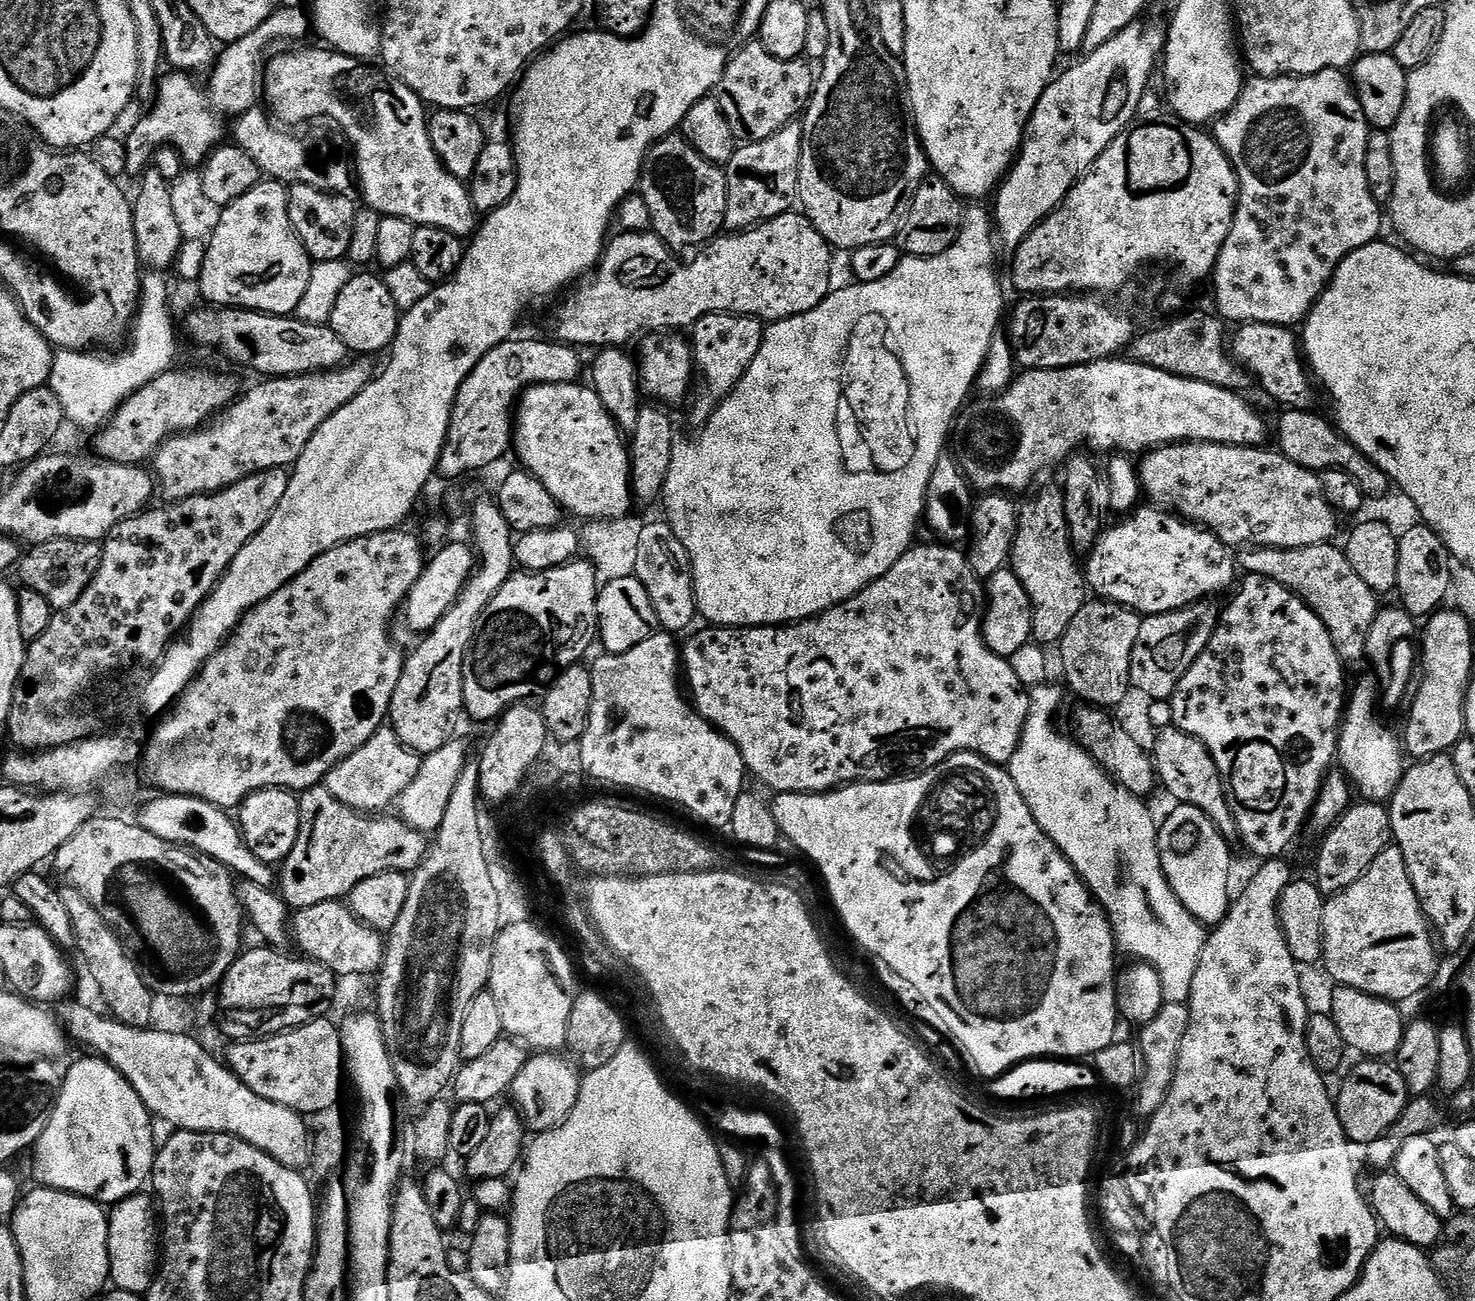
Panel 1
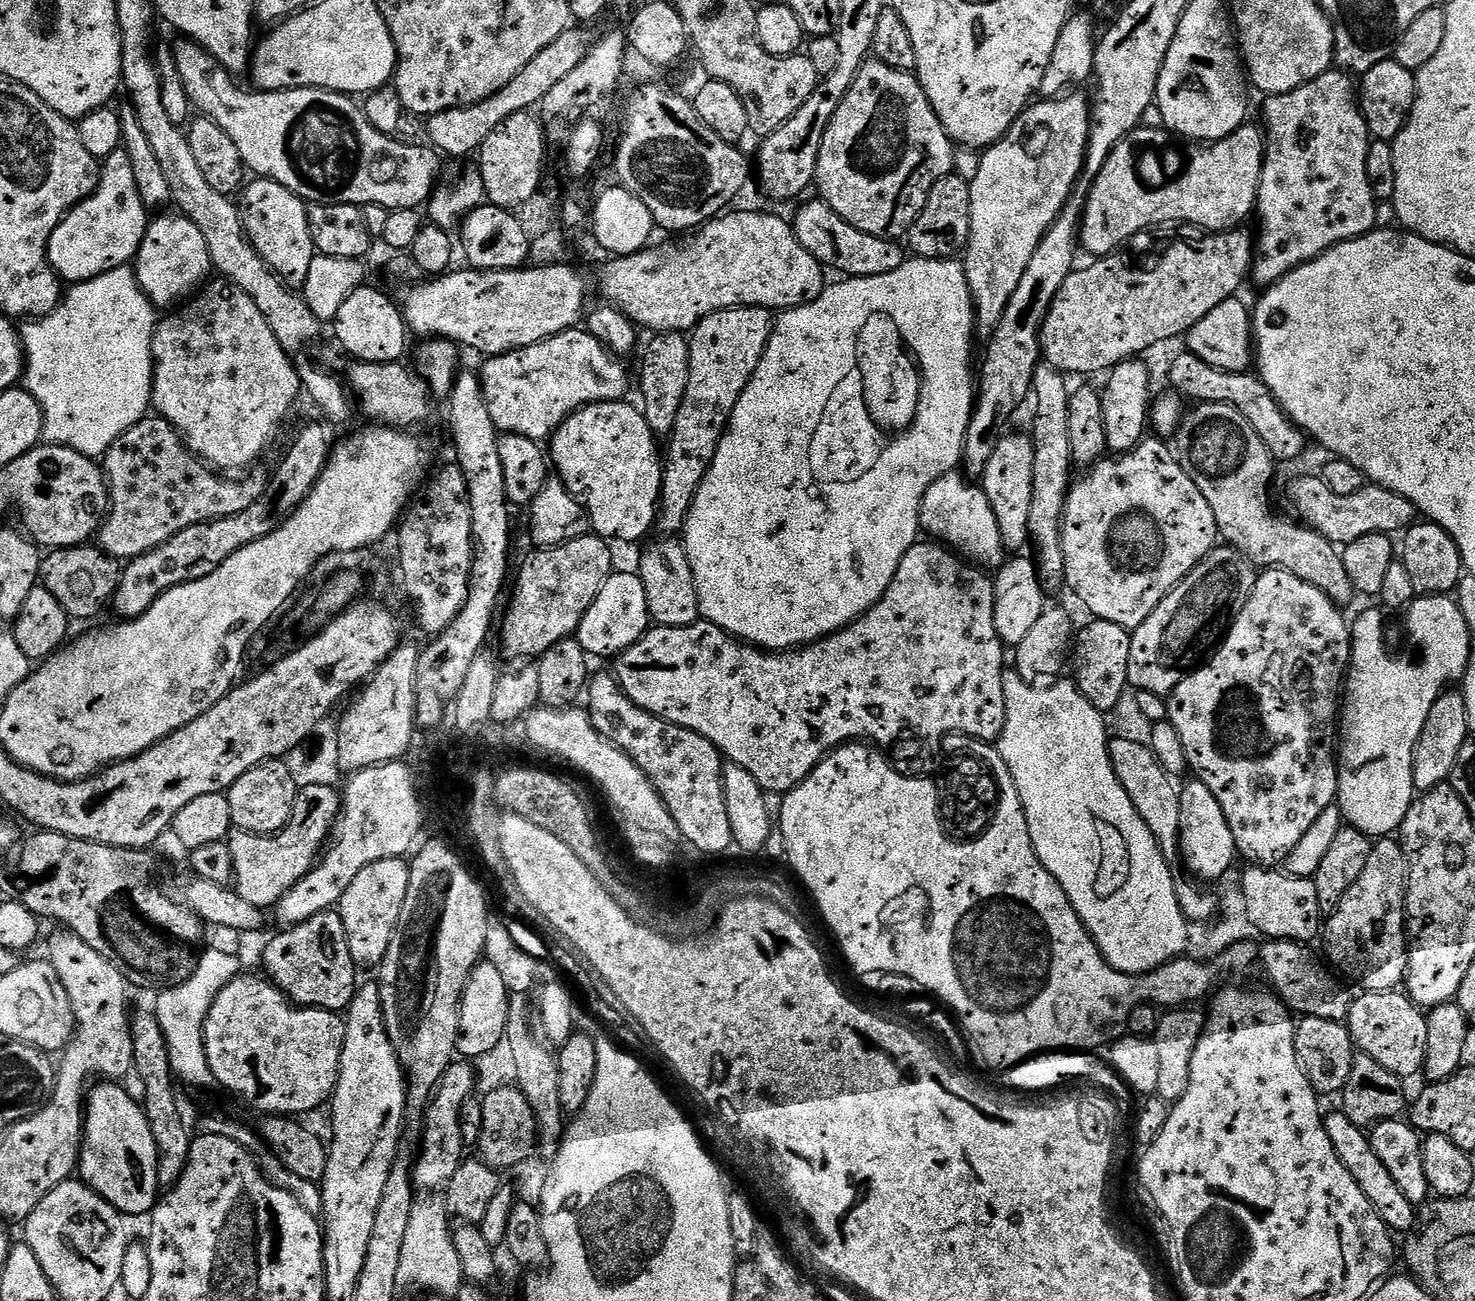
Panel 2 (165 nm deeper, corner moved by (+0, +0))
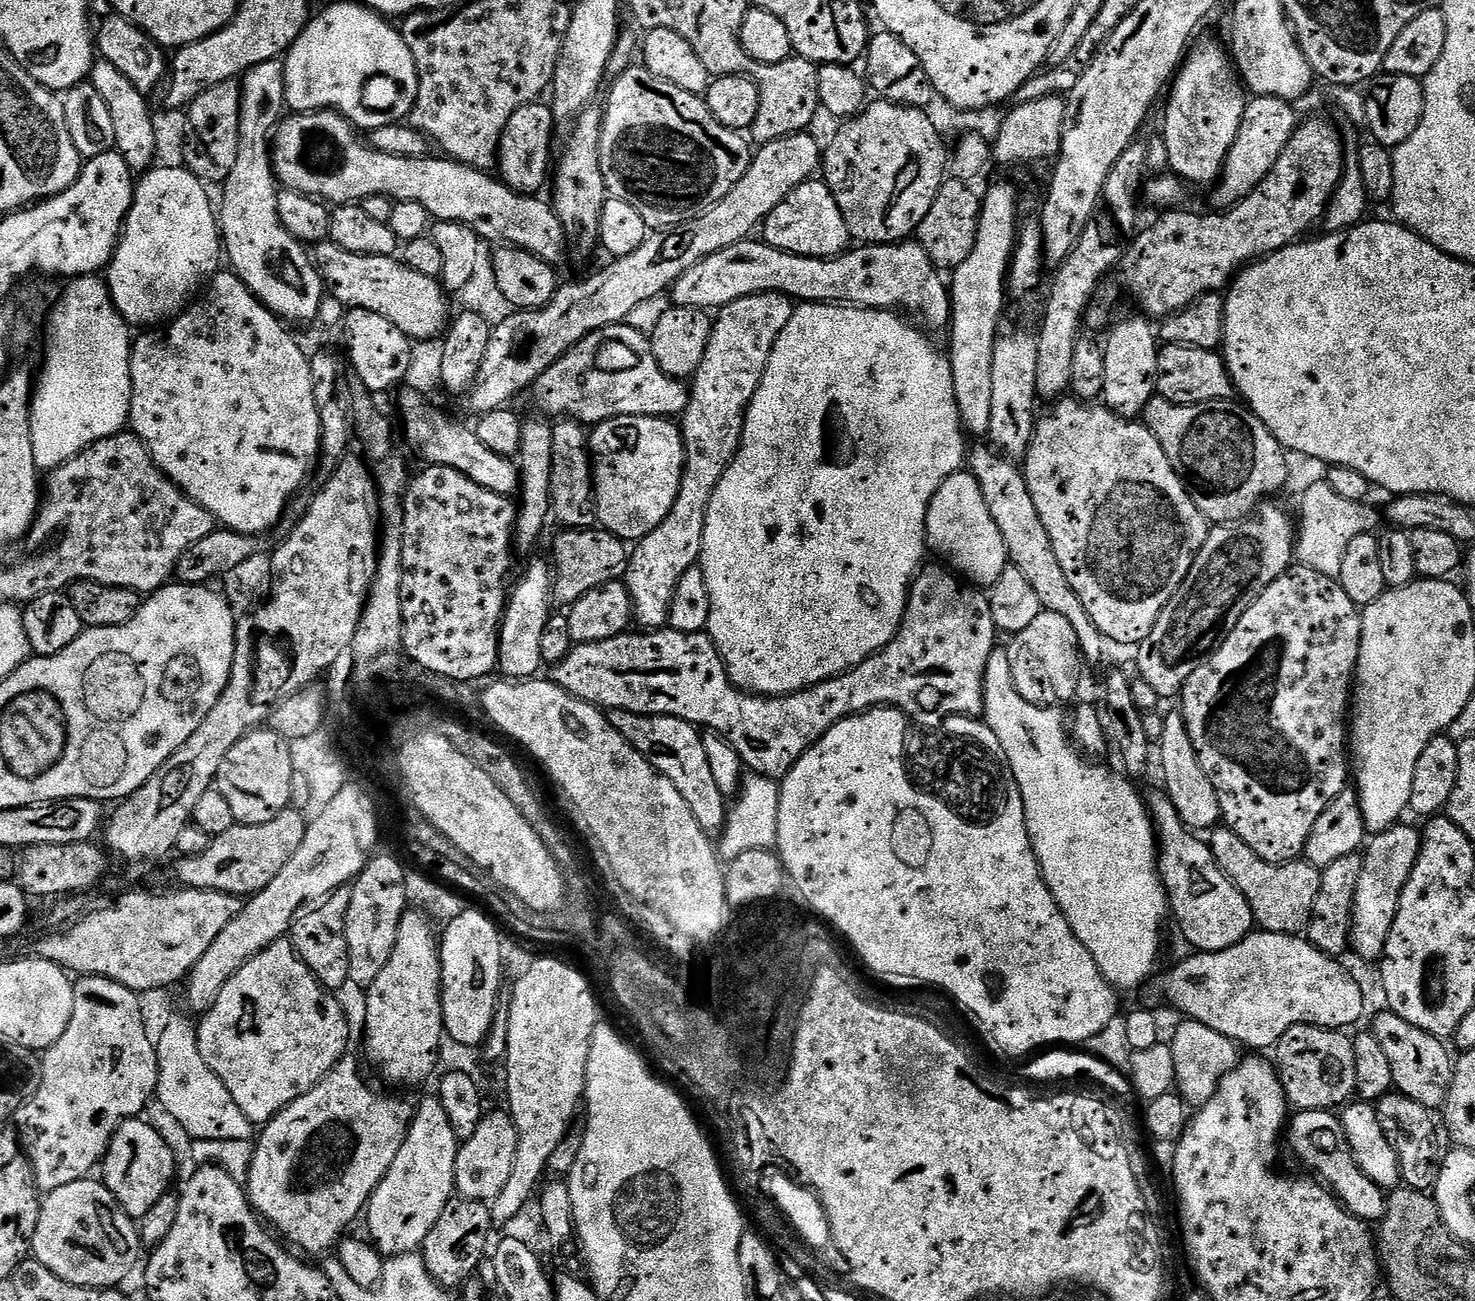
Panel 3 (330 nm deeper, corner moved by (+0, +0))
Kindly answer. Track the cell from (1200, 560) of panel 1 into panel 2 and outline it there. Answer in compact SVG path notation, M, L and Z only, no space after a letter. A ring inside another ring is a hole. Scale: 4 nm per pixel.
M1148 438L1137 448L1099 460L1081 475L1084 476L1081 480L1079 477L1069 487L1068 497L1064 499L1064 517L1060 527L1062 554L1064 555L1064 584L1070 591L1076 592L1077 598L1093 612L1091 615L1095 619L1114 622L1129 630L1135 630L1138 626L1142 626L1142 622L1146 622L1146 618L1150 618L1150 614L1154 614L1158 602L1162 602L1162 598L1166 598L1166 594L1170 594L1170 590L1174 590L1174 586L1178 586L1182 582L1182 578L1189 576L1211 554L1212 549L1217 547L1220 535L1218 522L1214 522L1214 510L1210 510L1210 502L1206 502L1206 498L1202 498L1202 490L1198 490L1198 486L1194 486L1190 474L1186 474L1186 470L1182 470L1175 451L1169 445L1167 448L1164 444L1167 443L1163 439Z

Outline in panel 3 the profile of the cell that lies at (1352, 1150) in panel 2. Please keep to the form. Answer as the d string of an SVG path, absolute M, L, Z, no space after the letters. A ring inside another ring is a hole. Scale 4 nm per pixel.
M1332 1110L1297 1111L1295 1115L1286 1124L1287 1147L1288 1144L1292 1147L1293 1154L1309 1168L1305 1169L1315 1179L1323 1182L1328 1191L1347 1208L1350 1214L1365 1222L1380 1221L1388 1204L1385 1189L1370 1182L1370 1178L1362 1174L1362 1166L1354 1162L1354 1154L1350 1150L1350 1142L1346 1142L1346 1134L1342 1130L1339 1115Z

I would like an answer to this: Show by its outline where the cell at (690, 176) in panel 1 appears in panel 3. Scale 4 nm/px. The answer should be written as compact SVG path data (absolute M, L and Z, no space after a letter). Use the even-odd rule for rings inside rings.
M630 66L613 80L616 81L608 92L608 105L603 105L600 121L600 165L609 197L630 202L652 230L692 220L714 202L726 198L752 161L754 152L748 149L749 141L744 141L737 129L722 126L710 114L707 99L666 82L666 78L658 78L658 74L650 74L646 67Z

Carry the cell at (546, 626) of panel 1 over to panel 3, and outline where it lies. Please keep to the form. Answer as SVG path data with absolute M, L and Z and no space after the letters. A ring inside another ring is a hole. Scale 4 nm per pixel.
M599 526L579 530L561 531L561 536L552 544L551 563L554 565L552 594L557 605L571 606L592 588L620 580L628 566L630 548L613 532Z

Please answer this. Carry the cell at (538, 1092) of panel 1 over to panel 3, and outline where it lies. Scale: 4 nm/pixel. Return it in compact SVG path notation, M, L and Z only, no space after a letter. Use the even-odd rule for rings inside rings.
M485 1111L484 1116L478 1122L474 1134L470 1134L456 1149L456 1161L454 1162L454 1178L456 1179L455 1191L465 1200L482 1200L491 1202L498 1194L502 1194L502 1186L506 1186L510 1179L510 1170L514 1166L514 1154L516 1153L516 1127L507 1111Z

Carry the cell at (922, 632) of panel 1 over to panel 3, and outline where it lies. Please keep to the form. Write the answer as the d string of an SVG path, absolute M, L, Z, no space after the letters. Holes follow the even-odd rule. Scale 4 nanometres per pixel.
M924 566L917 571L913 579L912 586L908 590L908 605L904 611L900 628L887 646L881 648L873 656L866 657L863 662L851 668L849 672L844 672L841 676L831 676L829 680L823 680L821 684L815 684L801 692L791 692L789 696L758 696L751 692L744 692L741 688L734 687L728 680L728 674L724 671L722 658L718 654L714 642L708 637L707 631L686 634L685 632L675 632L670 627L665 627L663 630L629 630L622 636L606 638L602 642L590 642L589 644L573 643L568 653L561 660L556 661L554 667L551 669L551 672L553 672L550 673L550 676L562 690L569 692L576 699L582 699L586 703L595 704L601 710L625 708L631 712L638 712L647 716L673 716L674 718L682 718L686 722L695 724L701 730L716 732L717 735L721 736L736 751L741 765L745 769L762 776L769 776L771 780L779 781L792 768L795 760L808 749L808 745L815 744L830 726L836 724L838 720L846 716L866 712L869 708L875 708L877 706L899 708L909 718L915 718L915 716L932 716L935 712L938 714L937 717L940 718L945 716L979 717L984 711L984 670L988 665L990 654L998 646L996 636L998 637L998 629L994 622L992 607L988 601L988 596L979 587L965 582L956 572L949 570L947 567L927 568L927 566Z

